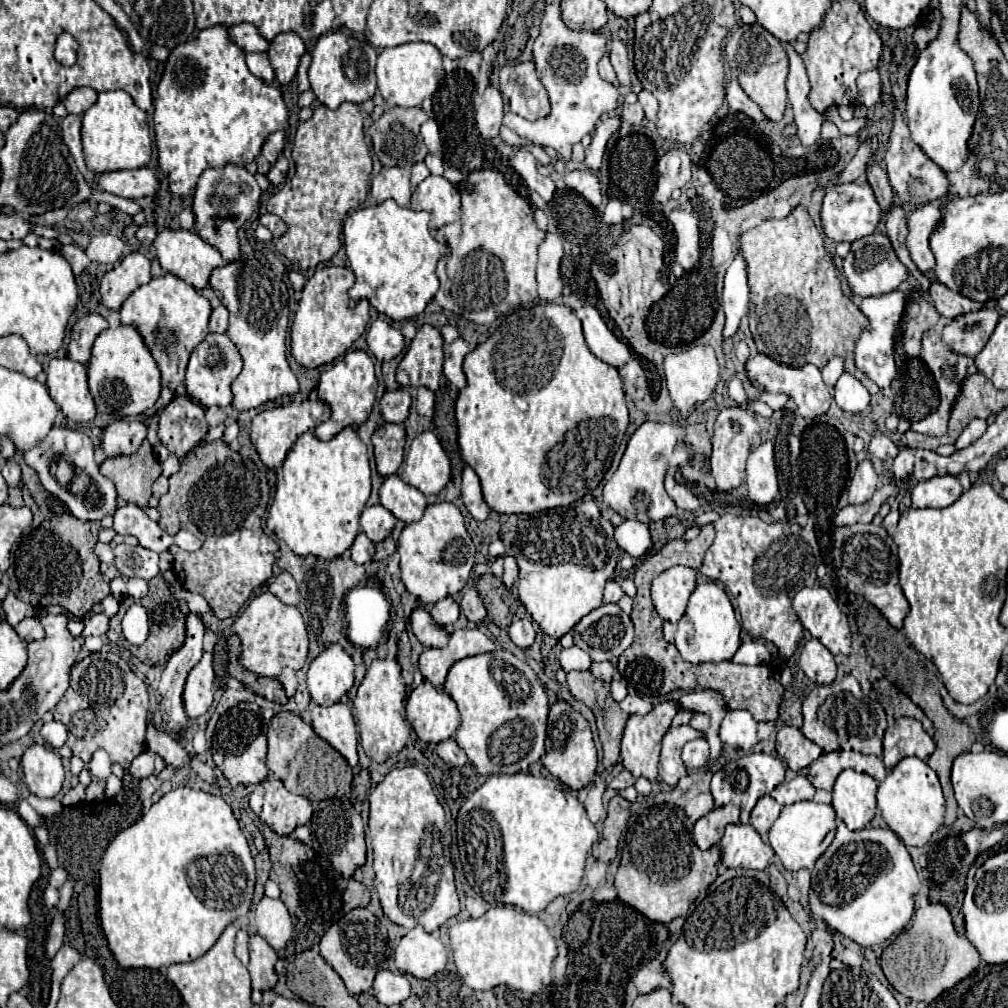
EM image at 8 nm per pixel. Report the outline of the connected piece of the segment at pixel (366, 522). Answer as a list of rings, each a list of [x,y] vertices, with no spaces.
[[[373,505],[373,507],[367,507],[361,513],[359,523],[361,523],[361,529],[367,533],[367,537],[373,543],[377,543],[377,541],[383,541],[385,537],[389,537],[389,533],[393,531],[397,519],[383,505]]]

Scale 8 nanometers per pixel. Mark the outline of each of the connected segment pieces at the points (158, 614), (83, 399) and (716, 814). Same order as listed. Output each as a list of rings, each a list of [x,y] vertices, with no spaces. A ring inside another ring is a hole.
[[[161,575],[153,577],[153,579],[149,581],[149,593],[141,599],[141,605],[147,609],[147,615],[149,615],[149,621],[151,621],[151,631],[149,631],[149,637],[147,637],[147,641],[145,641],[143,645],[131,645],[131,643],[127,643],[127,639],[125,639],[123,633],[121,633],[121,619],[123,619],[123,615],[125,615],[125,611],[127,611],[129,605],[131,605],[131,599],[125,599],[125,601],[121,603],[119,613],[117,613],[115,617],[111,617],[107,637],[109,637],[113,643],[119,643],[121,647],[129,649],[137,659],[141,659],[141,661],[147,663],[147,665],[167,663],[169,657],[171,657],[171,655],[183,645],[183,641],[185,641],[185,615],[181,613],[175,597],[171,595],[171,589],[169,589],[167,583],[163,581],[163,577],[161,577]]]
[[[69,357],[51,359],[47,367],[47,391],[55,399],[57,407],[69,421],[83,423],[93,421],[95,403],[87,387],[85,365],[71,361]]]
[[[731,803],[703,815],[695,823],[695,829],[693,829],[693,839],[695,839],[697,847],[709,849],[713,845],[719,845],[723,831],[729,823],[739,823],[739,807],[735,807]]]

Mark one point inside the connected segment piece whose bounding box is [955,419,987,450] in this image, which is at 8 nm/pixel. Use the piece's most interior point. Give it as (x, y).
(976, 428)

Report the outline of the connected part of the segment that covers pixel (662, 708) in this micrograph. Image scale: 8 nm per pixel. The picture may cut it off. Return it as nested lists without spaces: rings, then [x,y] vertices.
[[[663,701],[663,703],[655,705],[647,715],[629,717],[629,721],[625,725],[623,741],[621,741],[621,759],[623,759],[625,769],[629,769],[633,773],[633,777],[647,777],[649,781],[653,781],[657,777],[661,739],[663,739],[665,731],[671,727],[671,721],[677,711],[679,711],[679,705],[675,701]]]

